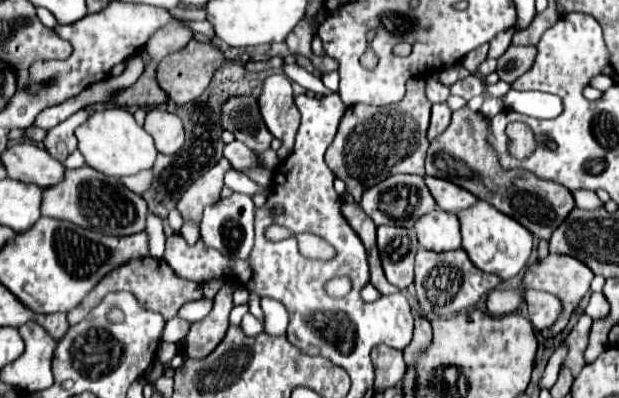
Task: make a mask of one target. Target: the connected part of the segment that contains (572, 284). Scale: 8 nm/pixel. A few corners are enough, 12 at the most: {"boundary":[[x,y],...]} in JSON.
{"boundary":[[568,255],[528,267],[526,287],[560,297],[562,313],[544,337],[568,325],[588,293],[592,271]]}

